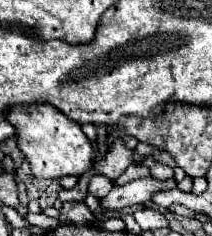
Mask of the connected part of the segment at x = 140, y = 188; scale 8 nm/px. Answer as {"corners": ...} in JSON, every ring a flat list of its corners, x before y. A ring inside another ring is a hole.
{"corners":[[153,177,137,179,127,185,113,187,103,199,99,199,99,205,103,211,121,211,129,205,141,205,141,203,149,201,155,191,173,189,173,187,177,187,175,179,171,179,171,181,155,181]]}

